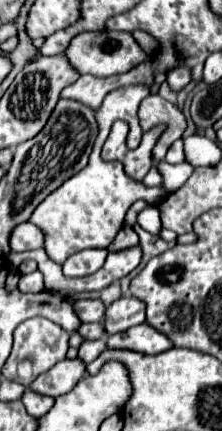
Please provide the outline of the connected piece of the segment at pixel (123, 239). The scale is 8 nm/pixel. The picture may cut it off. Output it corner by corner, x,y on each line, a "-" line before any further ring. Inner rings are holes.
123,228
119,234
117,234
117,238
113,240
113,244
109,246
109,252
113,250
123,250
123,248
131,248
131,246
137,246
139,244
139,236
135,234
135,230
133,228

